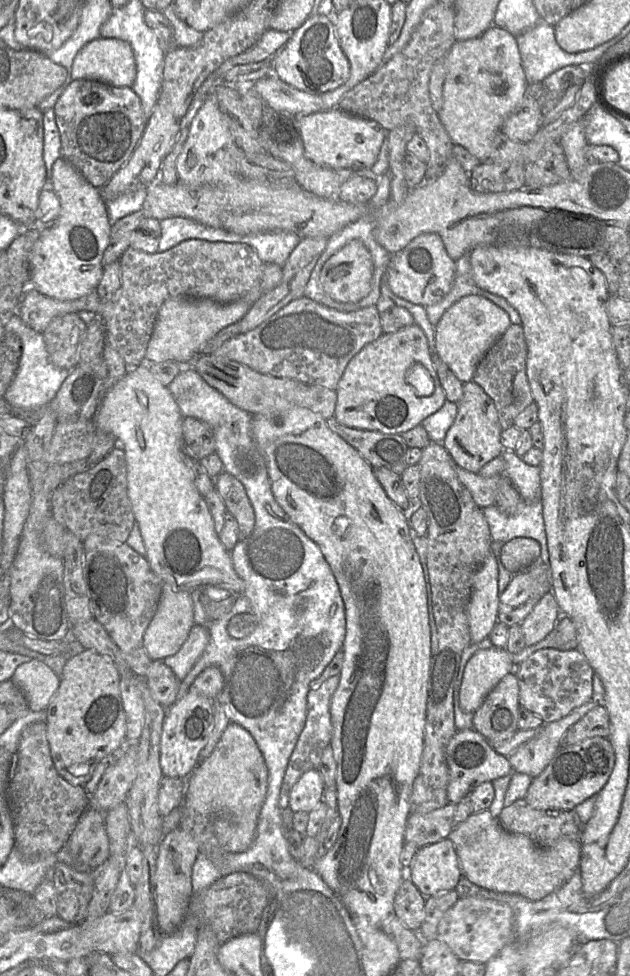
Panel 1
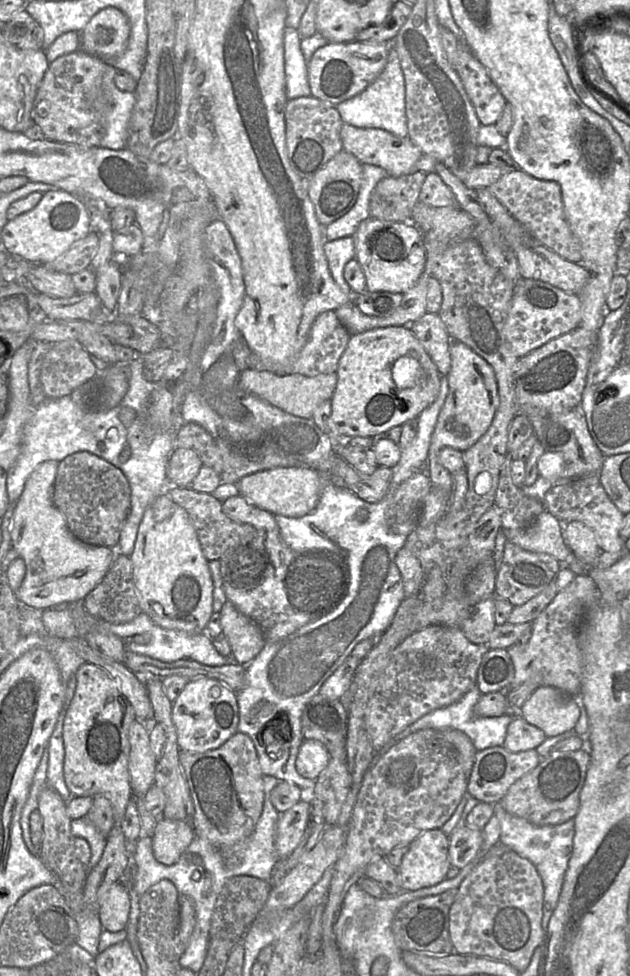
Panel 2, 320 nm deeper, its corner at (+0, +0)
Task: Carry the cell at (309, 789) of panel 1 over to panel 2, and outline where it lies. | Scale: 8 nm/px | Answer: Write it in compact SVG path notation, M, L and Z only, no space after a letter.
M304 739L296 759L297 772L304 778L316 780L328 766L330 755L326 746L313 739Z

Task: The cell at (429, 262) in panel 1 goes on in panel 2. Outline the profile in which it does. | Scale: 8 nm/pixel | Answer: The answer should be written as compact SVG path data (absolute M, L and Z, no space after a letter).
M370 217L356 233L356 259L366 279L366 290L404 293L421 277L426 265L426 249L422 232L411 222L386 221Z

